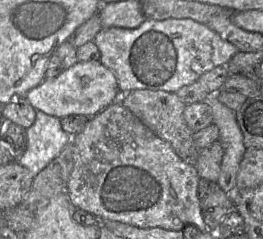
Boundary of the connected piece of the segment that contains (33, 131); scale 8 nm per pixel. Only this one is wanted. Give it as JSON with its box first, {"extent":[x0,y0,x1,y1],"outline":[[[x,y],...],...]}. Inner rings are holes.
{"extent":[16,110,71,176],"outline":[[[36,110],[35,122],[26,129],[27,148],[23,155],[16,159],[26,167],[33,176],[43,170],[52,160],[60,155],[62,150],[69,144],[71,135],[64,132],[60,119]]]}

